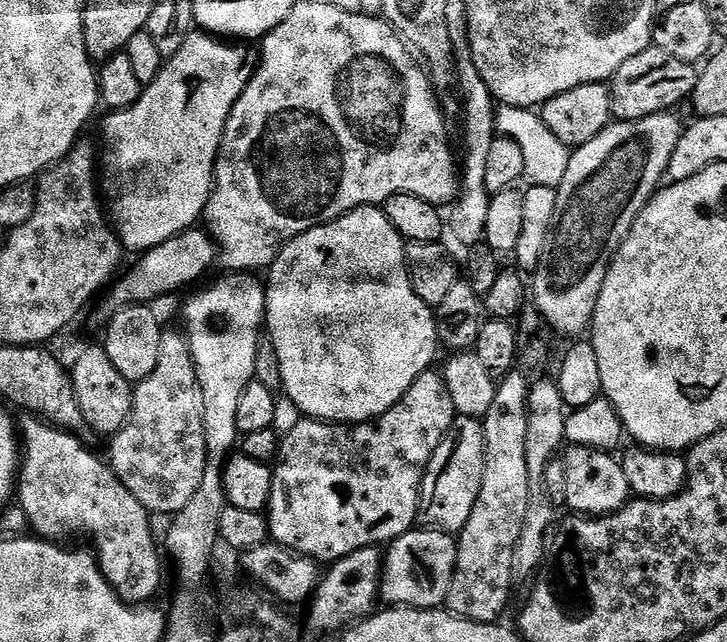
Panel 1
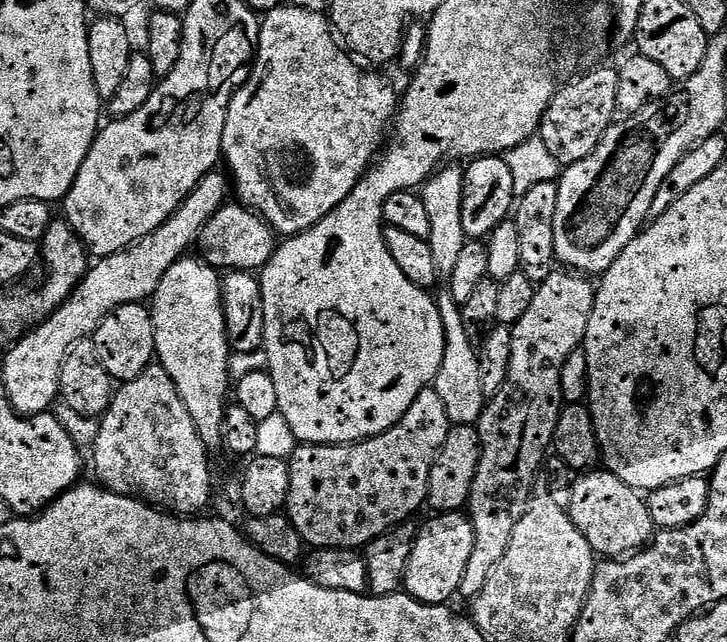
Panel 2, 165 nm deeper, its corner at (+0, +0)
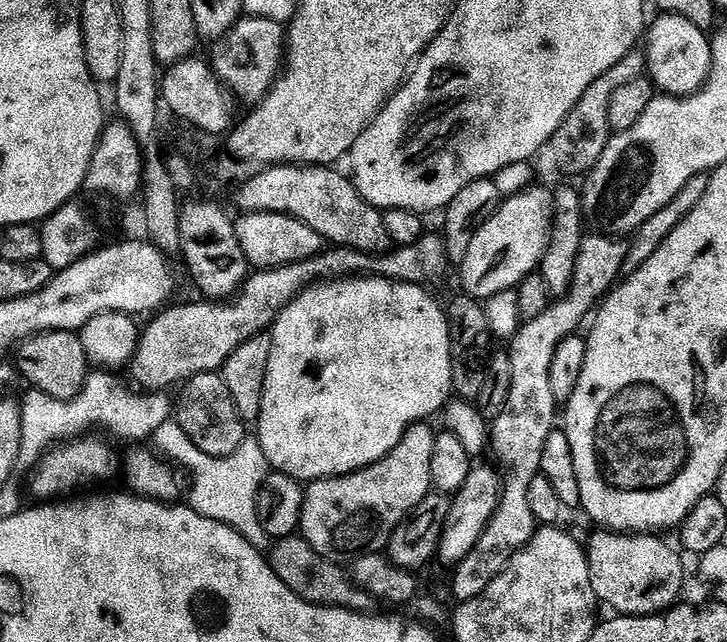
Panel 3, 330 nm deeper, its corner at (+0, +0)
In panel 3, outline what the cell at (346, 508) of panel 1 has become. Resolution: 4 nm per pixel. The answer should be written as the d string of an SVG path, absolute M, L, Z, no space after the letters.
M421 422L411 424L406 434L390 450L386 458L374 462L357 472L350 472L345 476L324 476L321 480L311 481L304 493L302 518L299 531L304 539L314 546L323 556L332 558L335 552L345 552L348 558L366 552L384 552L396 527L417 510L416 507L433 491L432 459L434 458L434 442L437 433L432 432L431 423Z

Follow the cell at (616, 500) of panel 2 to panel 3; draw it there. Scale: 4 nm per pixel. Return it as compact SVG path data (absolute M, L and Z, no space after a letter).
M601 531L586 540L590 578L596 599L601 605L609 604L613 613L625 616L655 616L667 612L681 599L684 564L680 561L681 553L675 547L672 549L666 541L659 540L656 534Z

